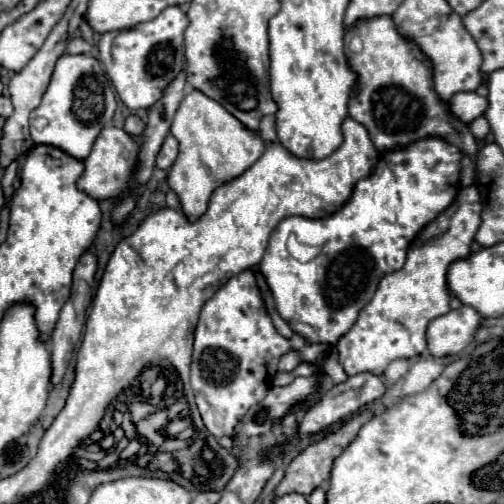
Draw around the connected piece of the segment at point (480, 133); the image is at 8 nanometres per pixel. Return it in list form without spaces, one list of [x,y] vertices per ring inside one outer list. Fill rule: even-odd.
[[[478,116],[478,118],[476,118],[476,120],[472,120],[468,126],[470,126],[470,132],[472,132],[478,140],[482,140],[482,138],[488,134],[488,130],[490,130],[488,120],[486,120],[484,116]]]

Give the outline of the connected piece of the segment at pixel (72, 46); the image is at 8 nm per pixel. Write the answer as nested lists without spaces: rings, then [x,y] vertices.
[[[70,38],[66,52],[68,54],[90,54],[92,52],[92,44],[88,44],[82,38]]]

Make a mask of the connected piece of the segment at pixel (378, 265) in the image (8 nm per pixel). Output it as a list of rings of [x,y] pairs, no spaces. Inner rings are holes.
[[[420,138],[420,142],[412,142],[400,150],[390,150],[376,162],[376,168],[362,178],[356,186],[348,202],[334,214],[324,220],[310,220],[304,216],[284,218],[270,236],[266,254],[260,262],[260,272],[264,274],[276,302],[278,314],[288,322],[294,334],[302,336],[304,342],[324,342],[336,344],[340,336],[344,336],[352,322],[356,322],[358,312],[372,300],[372,294],[380,282],[380,278],[392,270],[400,270],[406,262],[408,246],[414,236],[432,222],[448,204],[454,200],[459,189],[462,152],[444,138]],[[290,234],[296,234],[300,242],[308,244],[324,244],[320,256],[302,264],[286,250],[286,240]]]

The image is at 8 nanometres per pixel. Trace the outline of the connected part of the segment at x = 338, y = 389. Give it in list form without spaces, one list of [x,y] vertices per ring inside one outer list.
[[[362,372],[356,376],[350,376],[346,382],[334,384],[330,390],[326,390],[320,402],[302,416],[298,434],[320,432],[322,428],[374,402],[384,392],[386,392],[386,384],[384,384],[384,378],[378,374]]]

